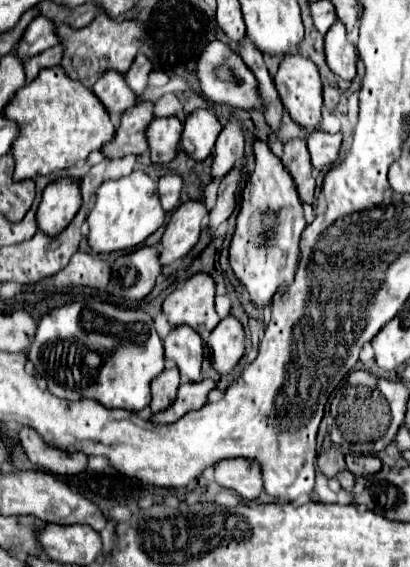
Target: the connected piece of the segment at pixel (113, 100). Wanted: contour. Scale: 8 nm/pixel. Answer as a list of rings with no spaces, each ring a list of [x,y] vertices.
[[[116,70],[104,72],[104,76],[98,78],[98,82],[92,86],[92,90],[112,116],[122,114],[138,100],[138,96],[128,88],[124,74],[116,72]]]

